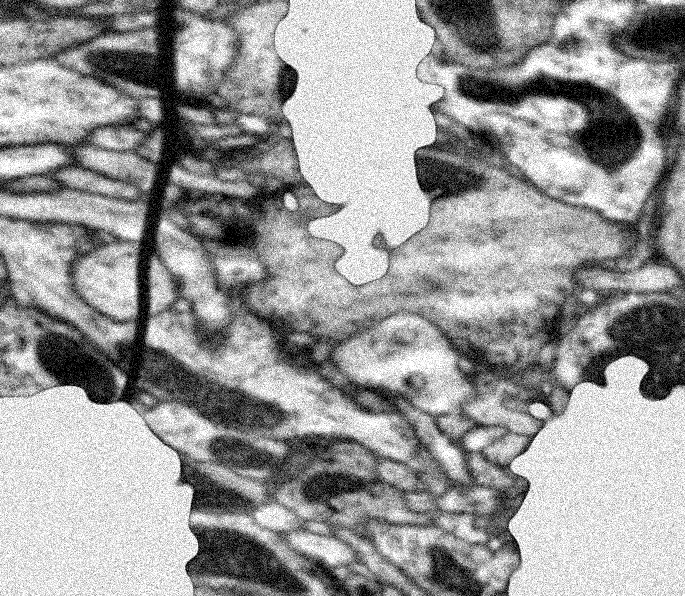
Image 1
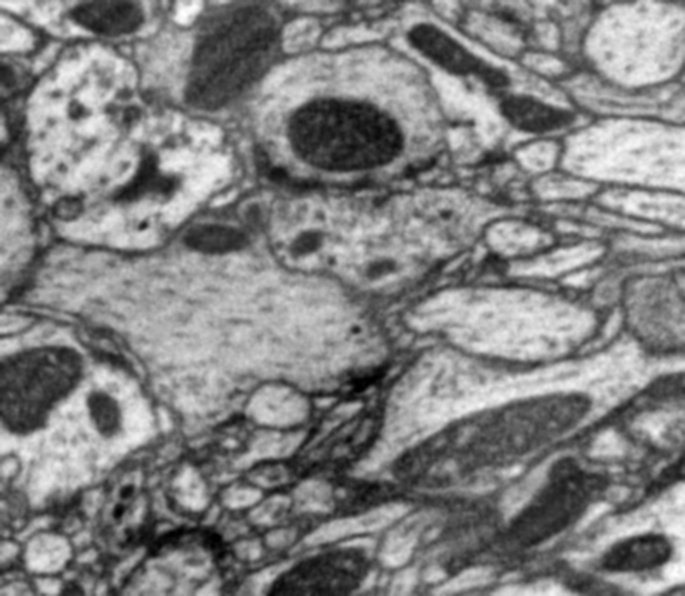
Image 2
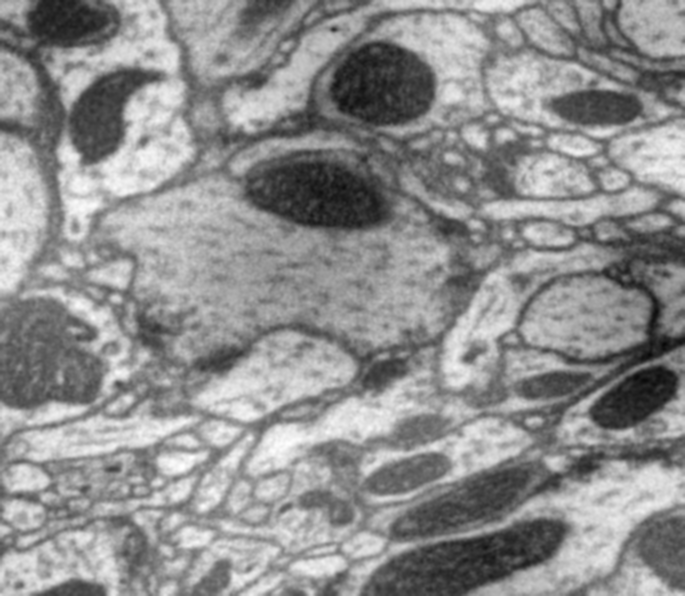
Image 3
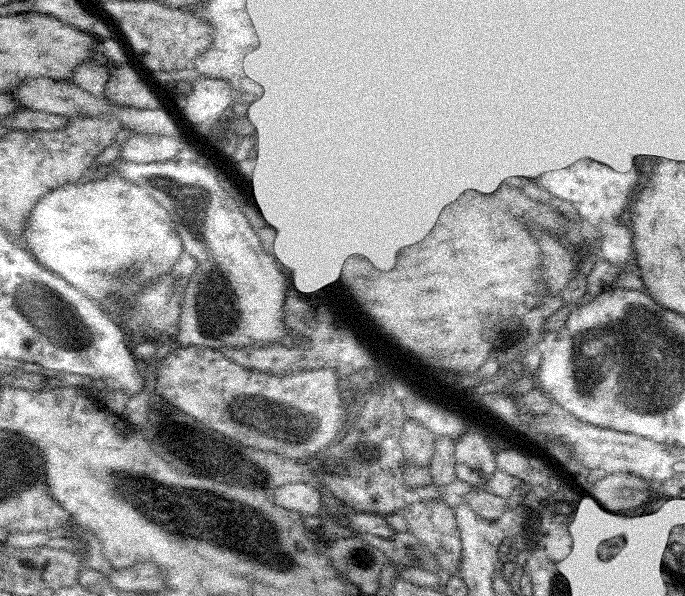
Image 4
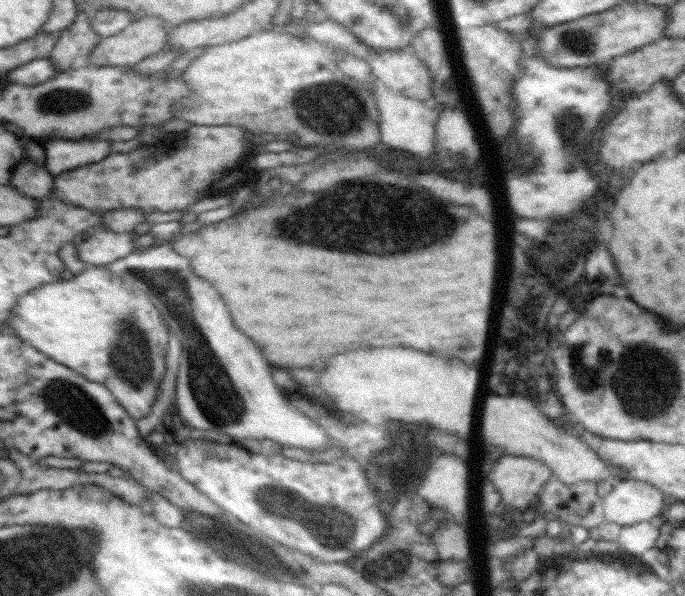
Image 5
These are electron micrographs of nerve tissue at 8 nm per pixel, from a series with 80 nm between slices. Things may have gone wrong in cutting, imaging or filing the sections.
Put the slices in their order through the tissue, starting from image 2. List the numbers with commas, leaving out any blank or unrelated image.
2, 1, 3, 4, 5

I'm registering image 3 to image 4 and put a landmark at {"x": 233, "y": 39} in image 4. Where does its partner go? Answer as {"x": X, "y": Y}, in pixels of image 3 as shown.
{"x": 477, "y": 78}

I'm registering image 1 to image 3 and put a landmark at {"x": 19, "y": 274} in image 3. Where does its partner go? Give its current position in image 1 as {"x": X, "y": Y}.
{"x": 678, "y": 283}

